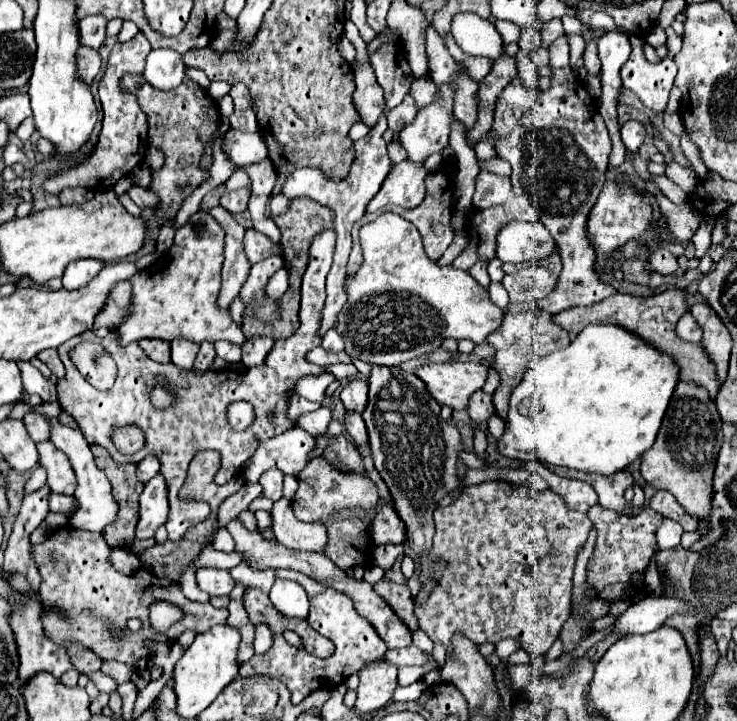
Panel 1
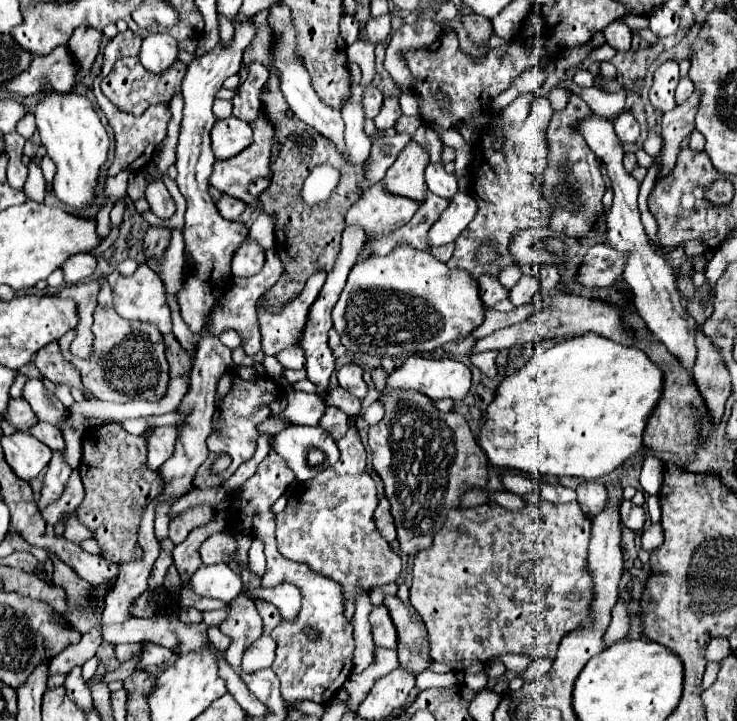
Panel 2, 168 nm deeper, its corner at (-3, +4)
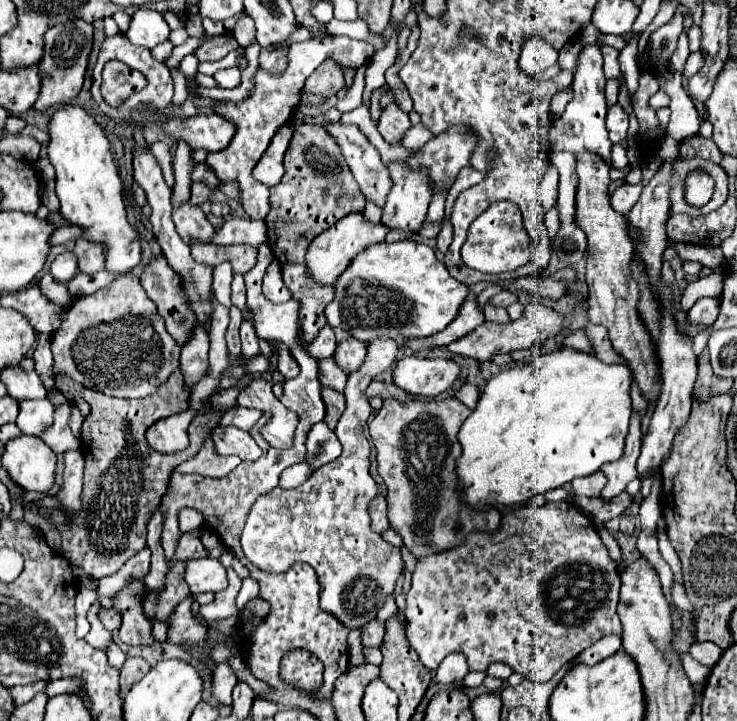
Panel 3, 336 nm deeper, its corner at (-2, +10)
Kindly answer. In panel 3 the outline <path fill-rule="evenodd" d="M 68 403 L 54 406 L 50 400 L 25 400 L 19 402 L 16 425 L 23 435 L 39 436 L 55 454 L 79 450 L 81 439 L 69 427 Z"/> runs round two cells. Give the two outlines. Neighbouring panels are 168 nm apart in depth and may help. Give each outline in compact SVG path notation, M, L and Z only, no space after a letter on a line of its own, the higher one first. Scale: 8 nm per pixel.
M47 399L19 402L16 425L23 435L40 436L52 426L55 406Z
M68 403L56 406L52 426L39 436L55 454L80 448L81 439L69 427L70 410Z

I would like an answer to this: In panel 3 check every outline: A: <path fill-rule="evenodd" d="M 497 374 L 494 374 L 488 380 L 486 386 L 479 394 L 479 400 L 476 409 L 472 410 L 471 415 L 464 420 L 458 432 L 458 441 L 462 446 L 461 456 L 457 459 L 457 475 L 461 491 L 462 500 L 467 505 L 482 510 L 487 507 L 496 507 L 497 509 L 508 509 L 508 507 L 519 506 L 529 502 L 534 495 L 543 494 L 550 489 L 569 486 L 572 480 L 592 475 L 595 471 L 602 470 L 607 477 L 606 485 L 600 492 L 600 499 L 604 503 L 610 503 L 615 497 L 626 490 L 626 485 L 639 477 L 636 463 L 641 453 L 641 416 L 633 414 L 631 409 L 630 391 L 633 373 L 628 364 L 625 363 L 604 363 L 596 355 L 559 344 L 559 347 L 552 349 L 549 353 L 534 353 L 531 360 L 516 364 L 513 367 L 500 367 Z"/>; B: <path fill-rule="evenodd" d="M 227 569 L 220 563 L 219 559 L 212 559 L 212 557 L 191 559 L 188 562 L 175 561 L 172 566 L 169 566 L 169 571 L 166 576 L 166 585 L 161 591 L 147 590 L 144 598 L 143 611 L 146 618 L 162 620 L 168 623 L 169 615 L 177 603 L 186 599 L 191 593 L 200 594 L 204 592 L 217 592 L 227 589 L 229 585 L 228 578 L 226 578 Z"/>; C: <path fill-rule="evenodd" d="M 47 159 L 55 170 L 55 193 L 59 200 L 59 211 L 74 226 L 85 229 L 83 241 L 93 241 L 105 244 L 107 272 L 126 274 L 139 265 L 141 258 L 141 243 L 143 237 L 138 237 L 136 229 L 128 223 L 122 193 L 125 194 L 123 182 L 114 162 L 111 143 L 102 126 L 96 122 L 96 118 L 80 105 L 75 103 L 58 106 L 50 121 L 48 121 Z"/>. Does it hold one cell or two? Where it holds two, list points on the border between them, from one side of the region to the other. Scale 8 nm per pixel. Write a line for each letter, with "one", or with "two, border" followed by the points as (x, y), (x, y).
A: two, border (632, 413), (628, 419), (628, 432), (621, 455), (606, 462), (601, 469)
B: two, border (186, 562), (184, 580), (191, 592)
C: one

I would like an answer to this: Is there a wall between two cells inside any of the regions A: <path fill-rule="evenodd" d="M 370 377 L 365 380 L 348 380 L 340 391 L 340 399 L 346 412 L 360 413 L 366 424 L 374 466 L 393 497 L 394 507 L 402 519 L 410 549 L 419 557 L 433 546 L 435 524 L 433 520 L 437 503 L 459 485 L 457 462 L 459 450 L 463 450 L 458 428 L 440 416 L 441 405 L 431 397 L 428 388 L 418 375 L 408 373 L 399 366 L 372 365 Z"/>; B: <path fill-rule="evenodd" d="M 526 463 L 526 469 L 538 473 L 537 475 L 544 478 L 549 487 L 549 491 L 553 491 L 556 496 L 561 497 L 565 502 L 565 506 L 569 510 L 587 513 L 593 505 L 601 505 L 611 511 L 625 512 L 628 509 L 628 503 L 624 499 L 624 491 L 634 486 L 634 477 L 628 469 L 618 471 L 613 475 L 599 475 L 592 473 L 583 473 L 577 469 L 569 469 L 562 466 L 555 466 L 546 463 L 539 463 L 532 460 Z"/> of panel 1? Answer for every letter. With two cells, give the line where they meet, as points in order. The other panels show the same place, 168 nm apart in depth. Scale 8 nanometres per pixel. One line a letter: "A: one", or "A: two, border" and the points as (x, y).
A: two, border (368, 382), (367, 402), (361, 413)
B: two, border (542, 464), (560, 476), (576, 478), (587, 482), (595, 490), (599, 503)

